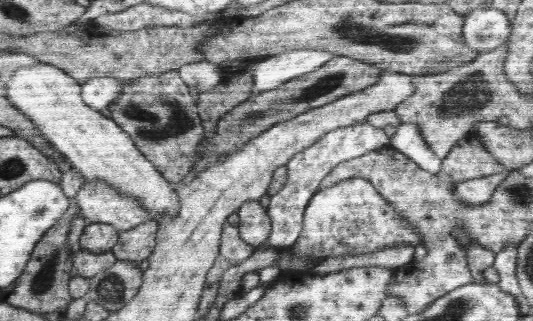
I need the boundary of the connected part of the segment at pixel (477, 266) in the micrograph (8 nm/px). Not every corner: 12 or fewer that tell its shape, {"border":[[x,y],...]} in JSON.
{"border":[[461,227],[450,234],[466,252],[473,282],[487,283],[482,271],[497,252],[473,243]]}

